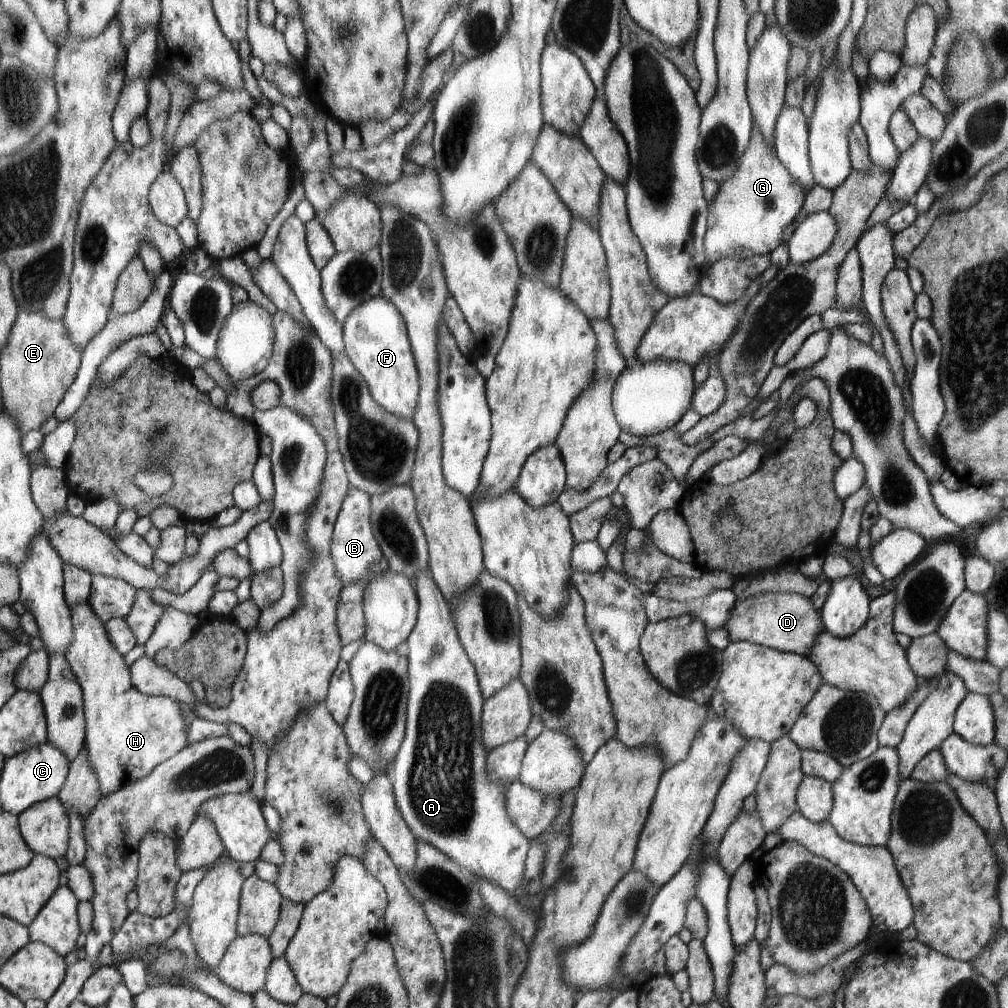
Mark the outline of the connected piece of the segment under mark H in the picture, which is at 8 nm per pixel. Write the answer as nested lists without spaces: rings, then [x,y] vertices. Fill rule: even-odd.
[[[78,602],[69,610],[74,638],[65,657],[82,690],[88,762],[98,776],[103,797],[146,778],[158,764],[188,745],[188,734],[178,702],[148,696],[134,688],[130,667],[110,644],[104,623],[98,620],[88,603]]]

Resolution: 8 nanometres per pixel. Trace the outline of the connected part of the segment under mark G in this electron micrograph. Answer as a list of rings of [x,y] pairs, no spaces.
[[[756,122],[746,152],[740,158],[736,174],[718,184],[718,194],[712,204],[707,204],[708,230],[704,236],[706,264],[714,264],[720,258],[742,255],[762,256],[770,254],[783,242],[784,229],[802,210],[805,193],[802,184],[790,176],[787,168],[778,160],[774,148],[762,138]]]

